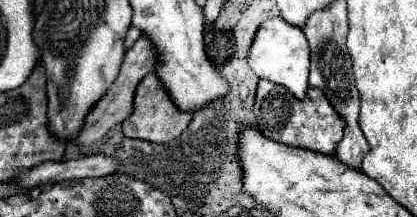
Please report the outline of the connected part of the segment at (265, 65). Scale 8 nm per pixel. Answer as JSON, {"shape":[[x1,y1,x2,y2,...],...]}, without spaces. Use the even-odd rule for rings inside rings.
{"shape":[[271,18,263,22,249,46,247,52,247,64,251,70,265,80,271,80,275,84,281,84,293,92,295,98,303,98,307,90,307,76,309,76,309,46,305,34,297,28,287,24,283,18]]}

